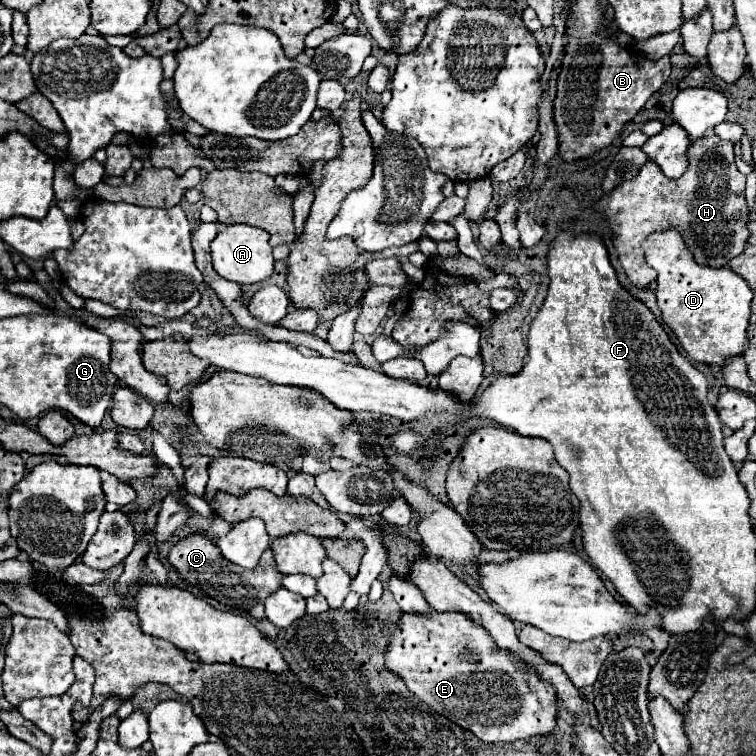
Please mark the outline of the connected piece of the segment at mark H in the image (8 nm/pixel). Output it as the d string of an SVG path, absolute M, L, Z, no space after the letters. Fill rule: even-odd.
M702 136L702 138L698 138L690 144L688 168L678 180L666 178L662 174L660 166L648 160L640 168L640 174L634 180L622 182L610 194L606 194L598 202L594 202L592 208L596 212L604 214L606 222L610 224L614 248L618 252L618 260L620 260L628 280L638 288L648 288L654 282L654 270L644 260L642 242L654 232L662 232L666 228L678 230L682 234L686 246L690 246L694 260L698 264L710 266L710 268L724 268L724 266L728 266L728 262L732 258L736 258L736 254L742 254L742 250L744 250L744 246L750 238L748 236L750 230L746 226L746 222L750 220L750 212L748 212L748 206L746 206L746 200L744 200L744 184L746 184L746 176L740 174L736 164L734 164L732 142L728 142L728 140L722 142L718 136Z

